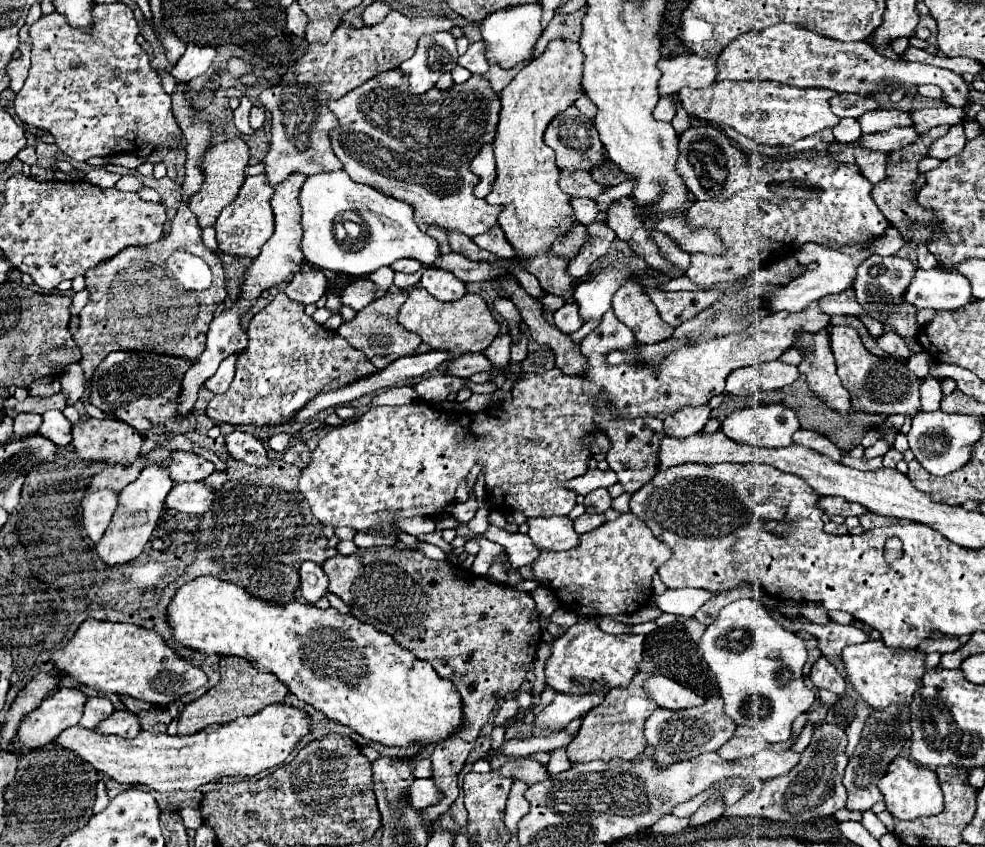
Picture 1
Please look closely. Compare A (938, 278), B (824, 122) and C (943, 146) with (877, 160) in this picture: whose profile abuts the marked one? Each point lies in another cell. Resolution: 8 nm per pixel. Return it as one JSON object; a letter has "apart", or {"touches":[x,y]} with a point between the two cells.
{"A":"apart","B":"apart","C":"apart"}

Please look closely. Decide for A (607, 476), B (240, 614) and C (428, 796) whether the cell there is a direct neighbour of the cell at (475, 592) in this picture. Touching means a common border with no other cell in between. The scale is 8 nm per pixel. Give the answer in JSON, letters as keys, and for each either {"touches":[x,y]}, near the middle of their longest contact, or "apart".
{"A":"apart","B":{"touches":[423,660]},"C":{"touches":[438,789]}}

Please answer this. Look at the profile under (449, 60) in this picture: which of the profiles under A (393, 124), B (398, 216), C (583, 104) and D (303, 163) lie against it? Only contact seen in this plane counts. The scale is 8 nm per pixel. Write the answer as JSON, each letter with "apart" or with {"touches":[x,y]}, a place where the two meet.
{"A":{"touches":[408,84]},"B":"apart","C":"apart","D":{"touches":[418,42]}}

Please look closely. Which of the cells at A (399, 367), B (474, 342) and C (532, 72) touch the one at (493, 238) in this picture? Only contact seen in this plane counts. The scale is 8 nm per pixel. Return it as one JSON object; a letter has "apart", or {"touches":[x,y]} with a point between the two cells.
{"A":"apart","B":"apart","C":{"touches":[507,240]}}

